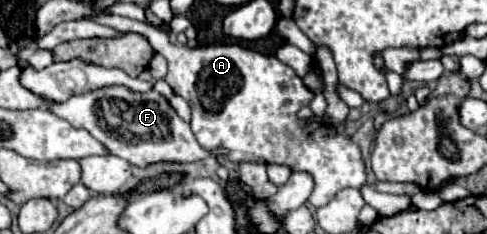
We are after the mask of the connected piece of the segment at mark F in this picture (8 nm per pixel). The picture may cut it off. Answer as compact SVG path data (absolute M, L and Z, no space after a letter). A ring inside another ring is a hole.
M103 87L87 95L75 95L63 105L51 103L49 109L55 115L67 119L73 127L83 127L85 131L89 131L95 139L99 139L99 143L103 143L103 147L107 147L111 155L127 159L131 165L137 167L145 167L157 161L189 163L207 159L209 155L223 155L223 147L219 147L219 151L203 151L189 123L185 123L155 91L133 95L125 87ZM97 111L115 111L115 115L123 117L123 125L105 125L101 117L97 117Z

